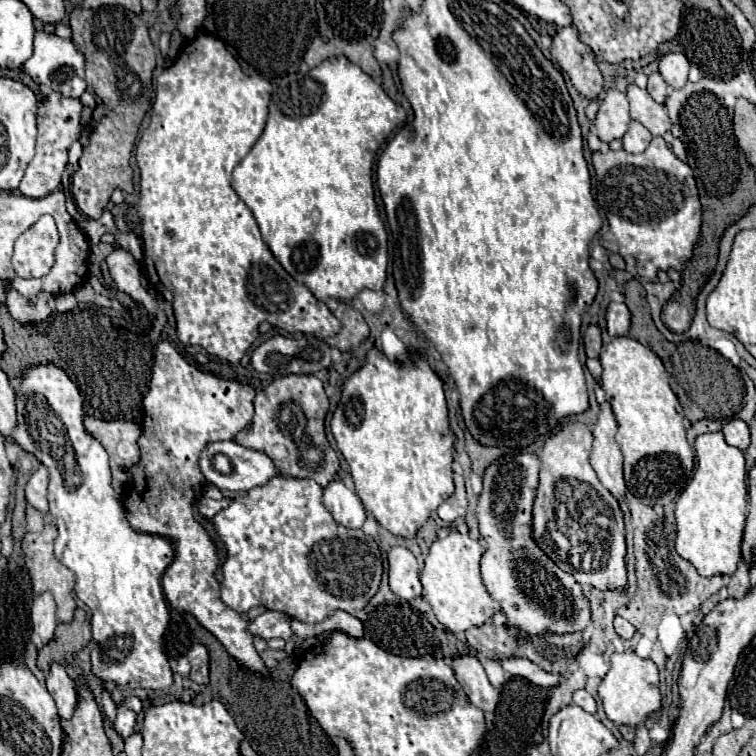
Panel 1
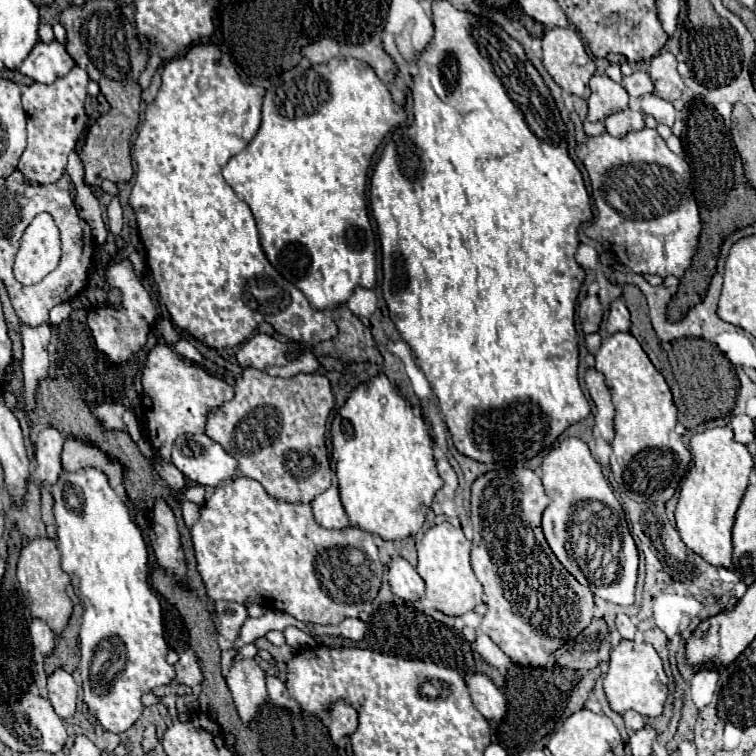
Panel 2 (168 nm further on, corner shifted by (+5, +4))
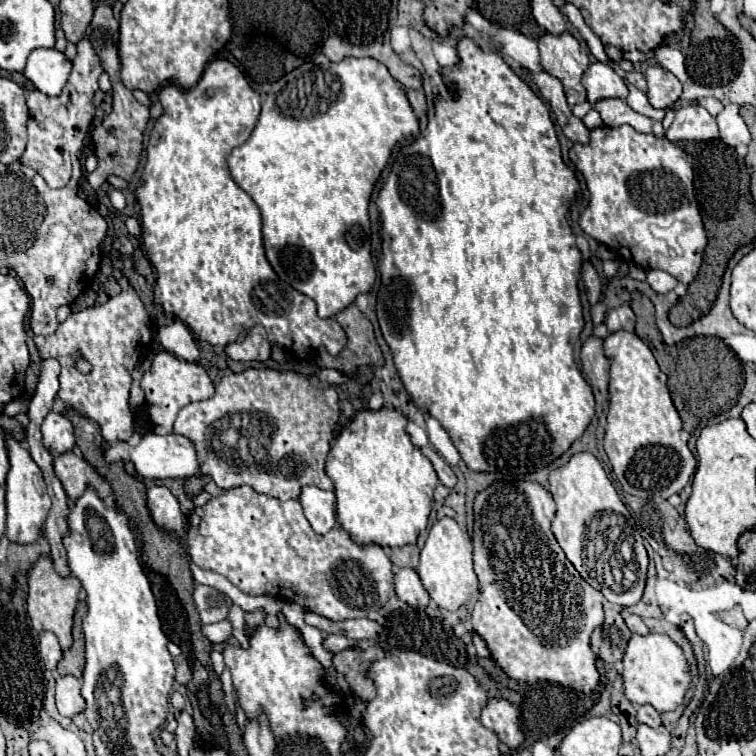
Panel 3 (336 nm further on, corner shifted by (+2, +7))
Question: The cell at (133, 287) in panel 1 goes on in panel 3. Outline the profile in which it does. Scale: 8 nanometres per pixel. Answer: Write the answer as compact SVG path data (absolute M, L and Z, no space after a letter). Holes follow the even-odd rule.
M125 277L119 279L121 285L121 293L111 297L106 303L97 305L97 307L89 307L83 311L73 313L65 323L59 325L59 329L45 337L45 343L39 347L41 359L57 359L61 365L61 373L59 373L59 391L57 391L57 399L61 399L61 403L65 403L65 407L75 409L77 413L81 413L83 417L95 421L101 429L101 435L105 441L109 443L117 443L117 441L127 441L133 433L133 413L129 407L129 389L131 389L131 371L135 367L135 363L139 361L139 357L143 355L143 351L151 345L153 339L153 329L151 329L151 319L149 313L145 311L139 295L135 293L135 289L129 285L129 281ZM75 355L85 357L91 365L93 371L83 375L75 369Z

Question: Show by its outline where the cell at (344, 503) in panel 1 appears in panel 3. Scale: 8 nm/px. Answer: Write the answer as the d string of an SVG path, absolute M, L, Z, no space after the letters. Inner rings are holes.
M301 487L299 503L307 521L311 523L315 533L325 535L337 525L335 517L335 495L333 491L323 491L319 487Z

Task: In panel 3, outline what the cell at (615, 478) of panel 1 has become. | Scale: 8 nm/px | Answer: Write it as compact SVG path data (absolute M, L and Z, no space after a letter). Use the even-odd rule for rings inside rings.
M591 335L583 343L579 357L581 357L581 365L583 365L583 371L587 373L589 381L595 387L599 387L599 391L605 395L607 383L609 383L609 375L607 375L607 371L609 371L609 357L603 351L603 339Z

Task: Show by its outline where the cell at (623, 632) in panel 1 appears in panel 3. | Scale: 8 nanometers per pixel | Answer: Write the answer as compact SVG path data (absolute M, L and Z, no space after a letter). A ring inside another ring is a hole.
M633 613L625 615L625 623L627 623L627 627L629 627L633 633L639 633L639 635L647 635L647 633L649 633L647 625L643 623L643 619L637 617L637 615L633 615Z

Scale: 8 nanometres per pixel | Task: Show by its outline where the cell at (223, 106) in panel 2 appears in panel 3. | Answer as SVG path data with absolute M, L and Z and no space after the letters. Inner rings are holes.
M217 59L205 67L195 87L185 91L177 85L167 85L157 97L165 113L155 121L151 131L143 185L135 191L141 205L141 239L157 271L157 281L153 285L155 301L163 307L165 315L183 321L197 339L211 345L225 347L237 339L241 331L259 323L267 331L267 341L271 345L291 349L299 357L307 357L309 351L325 347L337 357L347 341L345 331L333 317L319 319L315 303L307 295L293 291L277 279L265 259L259 207L229 175L227 157L231 149L249 139L259 119L259 95L231 61Z

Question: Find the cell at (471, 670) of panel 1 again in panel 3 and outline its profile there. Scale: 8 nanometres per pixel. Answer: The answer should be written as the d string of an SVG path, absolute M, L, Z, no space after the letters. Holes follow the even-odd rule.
M491 699L481 713L481 723L491 729L509 749L517 749L525 741L519 725L519 709L505 699Z

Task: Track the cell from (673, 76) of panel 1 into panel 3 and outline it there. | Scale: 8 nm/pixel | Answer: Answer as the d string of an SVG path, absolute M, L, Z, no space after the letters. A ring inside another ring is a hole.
M649 65L645 71L645 79L647 79L647 97L655 109L665 109L681 97L681 83L671 71L659 65Z

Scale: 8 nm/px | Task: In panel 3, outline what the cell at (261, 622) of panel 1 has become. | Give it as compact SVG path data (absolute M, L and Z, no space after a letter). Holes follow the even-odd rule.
M195 583L193 599L203 623L217 623L227 619L229 607L233 603L225 593L207 585L199 585L199 583Z

